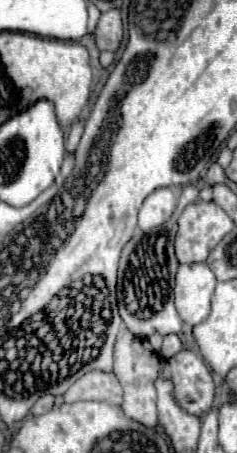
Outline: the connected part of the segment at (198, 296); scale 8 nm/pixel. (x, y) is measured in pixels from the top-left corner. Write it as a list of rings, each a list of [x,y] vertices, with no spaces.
[[[191,263],[191,265],[179,265],[177,281],[175,281],[175,307],[181,315],[181,319],[187,325],[197,325],[209,315],[209,305],[213,301],[215,289],[217,289],[217,275],[211,271],[207,263]]]

